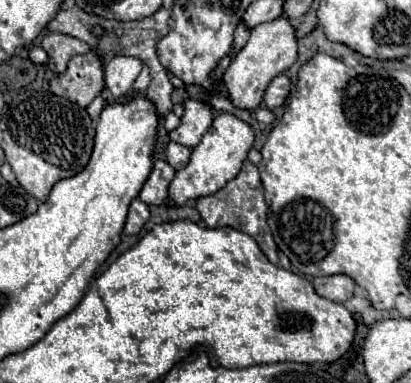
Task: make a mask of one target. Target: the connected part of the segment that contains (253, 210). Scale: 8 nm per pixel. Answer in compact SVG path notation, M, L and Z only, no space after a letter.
M246 161L242 165L240 173L232 181L228 181L220 191L216 191L214 195L208 195L208 197L200 197L196 201L196 209L210 229L232 227L236 231L250 235L260 245L260 249L268 257L268 261L278 265L278 247L272 239L272 231L270 231L268 221L266 221L268 219L268 205L264 201L264 189L262 189L260 173L258 173L254 163Z

